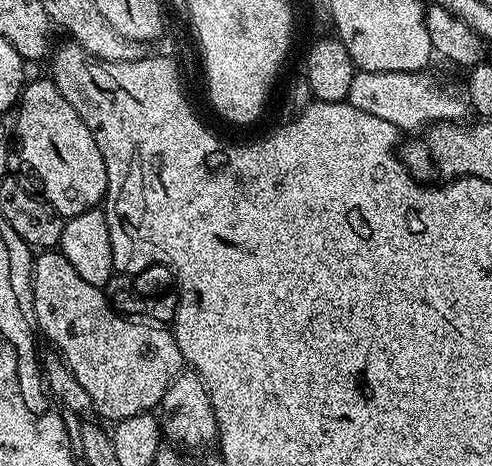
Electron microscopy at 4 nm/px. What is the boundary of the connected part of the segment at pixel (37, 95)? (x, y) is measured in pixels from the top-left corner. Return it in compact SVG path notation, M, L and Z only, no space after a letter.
M50 79L29 80L18 102L16 131L18 157L36 172L40 180L42 196L63 215L65 219L82 215L97 208L103 202L106 191L106 163L90 127L66 103L58 87Z

